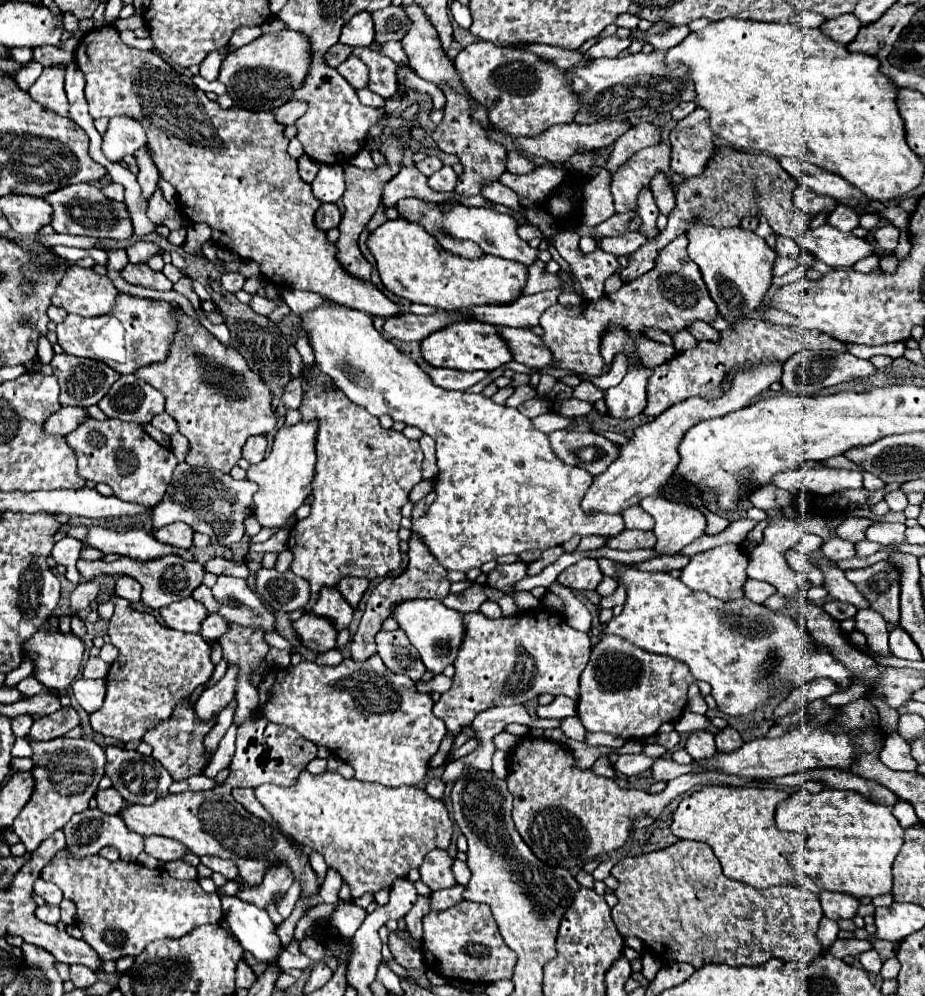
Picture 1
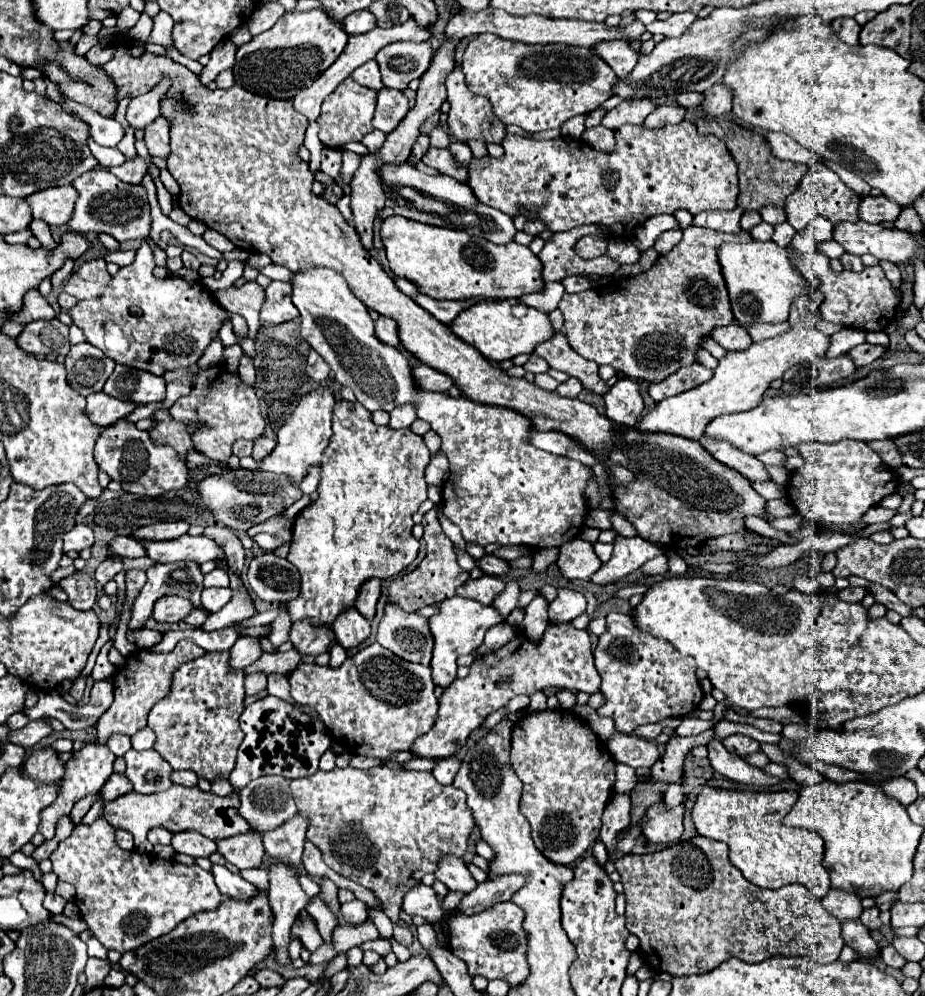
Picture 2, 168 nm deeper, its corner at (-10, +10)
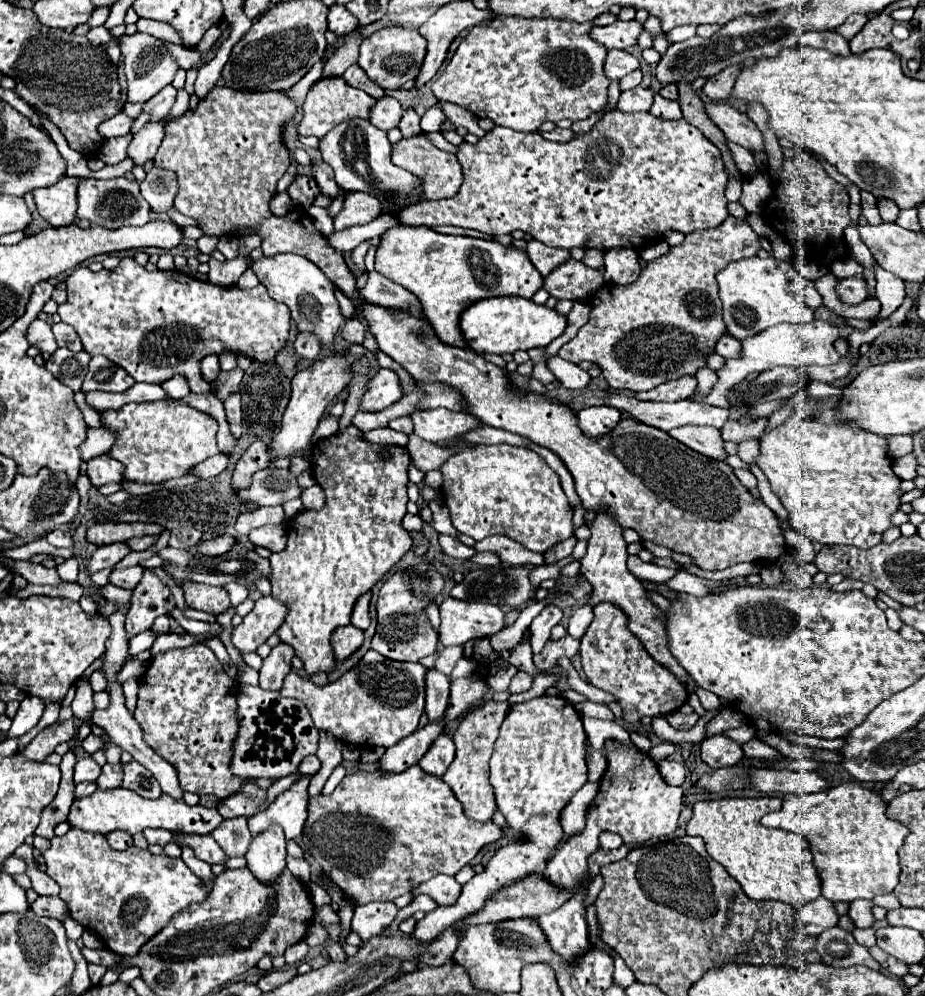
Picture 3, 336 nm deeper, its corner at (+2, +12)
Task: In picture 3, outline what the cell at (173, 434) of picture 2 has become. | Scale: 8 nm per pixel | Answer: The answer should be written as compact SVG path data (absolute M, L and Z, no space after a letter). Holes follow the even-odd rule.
M157 400L157 402L145 402L145 404L125 404L121 410L103 410L99 412L101 426L115 434L115 444L109 450L111 458L117 458L125 470L123 480L127 482L139 482L139 484L161 484L165 480L181 478L189 474L199 462L207 460L209 456L219 454L217 448L217 422L213 416L199 412L191 408L189 404L183 404L181 400Z

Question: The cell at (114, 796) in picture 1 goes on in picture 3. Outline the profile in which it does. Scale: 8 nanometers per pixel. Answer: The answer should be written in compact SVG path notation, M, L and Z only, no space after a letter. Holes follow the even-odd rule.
M105 764L101 776L97 778L97 788L101 788L101 790L119 788L121 786L121 778L123 778L121 764Z

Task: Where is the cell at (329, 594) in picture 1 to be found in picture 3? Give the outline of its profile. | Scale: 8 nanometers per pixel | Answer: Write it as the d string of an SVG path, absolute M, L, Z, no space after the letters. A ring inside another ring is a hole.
M343 626L341 630L333 632L331 638L333 650L335 650L335 658L337 660L347 660L355 650L361 648L363 644L363 632L359 632L355 626Z

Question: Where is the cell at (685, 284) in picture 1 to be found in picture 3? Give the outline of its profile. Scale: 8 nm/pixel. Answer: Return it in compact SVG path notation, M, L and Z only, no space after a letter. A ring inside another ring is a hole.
M729 216L721 226L713 230L697 230L687 234L681 246L671 248L669 254L649 262L637 282L627 286L605 284L593 294L589 322L577 332L573 340L561 346L559 356L567 362L597 362L603 370L603 378L611 388L619 390L651 390L663 382L677 380L681 376L695 376L695 372L707 366L707 356L715 352L717 340L727 332L721 312L721 300L717 294L715 276L729 264L743 258L753 258L761 250L759 236L747 224L745 218Z

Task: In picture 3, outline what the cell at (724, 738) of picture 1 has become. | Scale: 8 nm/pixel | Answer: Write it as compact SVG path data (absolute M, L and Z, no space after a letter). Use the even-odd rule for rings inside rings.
M719 734L701 740L699 748L701 748L701 760L711 768L735 766L743 758L741 746Z

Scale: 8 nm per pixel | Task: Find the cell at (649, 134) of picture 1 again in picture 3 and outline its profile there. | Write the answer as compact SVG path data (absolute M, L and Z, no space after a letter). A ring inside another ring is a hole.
M655 94L655 102L651 106L651 112L663 120L679 120L681 118L679 102L677 100L665 100L659 94Z

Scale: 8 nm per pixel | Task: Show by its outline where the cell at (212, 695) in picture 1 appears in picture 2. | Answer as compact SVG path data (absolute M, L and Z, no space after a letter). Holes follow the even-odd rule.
M243 636L243 638L237 638L235 646L231 648L229 652L229 668L231 672L235 670L245 670L249 664L253 664L255 660L259 660L261 656L261 646L259 646L259 640L253 638L253 636Z

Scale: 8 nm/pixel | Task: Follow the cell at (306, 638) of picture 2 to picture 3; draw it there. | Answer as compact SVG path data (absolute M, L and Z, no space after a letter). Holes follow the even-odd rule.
M281 642L277 644L267 658L263 658L263 666L259 670L259 688L263 690L281 690L283 678L287 670L291 670L291 658L293 658L293 648L289 644Z

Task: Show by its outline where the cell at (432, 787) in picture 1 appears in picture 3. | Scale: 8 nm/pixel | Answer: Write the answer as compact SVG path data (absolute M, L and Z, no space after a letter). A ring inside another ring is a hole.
M441 732L439 738L431 744L431 748L425 752L425 756L419 760L419 766L435 776L443 776L449 764L453 762L455 756L455 744L453 736L447 732Z

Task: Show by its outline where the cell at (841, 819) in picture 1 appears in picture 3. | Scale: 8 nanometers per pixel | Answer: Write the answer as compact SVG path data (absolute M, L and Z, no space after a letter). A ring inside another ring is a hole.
M849 782L809 796L789 794L783 798L783 808L763 816L761 824L795 832L809 842L823 884L821 890L827 900L871 900L877 894L893 892L897 886L901 872L897 850L907 834L905 826L885 816L885 808L887 804L877 792Z

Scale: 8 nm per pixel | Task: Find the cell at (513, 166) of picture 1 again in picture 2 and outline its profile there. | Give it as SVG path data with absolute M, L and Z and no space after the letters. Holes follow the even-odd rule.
M681 122L659 130L645 130L641 126L625 124L615 132L617 150L605 154L591 150L583 140L555 138L555 140L531 140L509 134L503 140L503 158L487 156L483 160L471 160L469 186L473 194L487 206L493 206L509 216L517 214L517 206L525 208L529 220L541 220L551 232L565 232L581 224L601 222L611 228L615 238L631 238L635 228L647 218L657 214L673 214L677 208L685 208L691 214L703 210L733 210L737 206L737 166L729 156L729 150L715 136L699 136L695 124Z

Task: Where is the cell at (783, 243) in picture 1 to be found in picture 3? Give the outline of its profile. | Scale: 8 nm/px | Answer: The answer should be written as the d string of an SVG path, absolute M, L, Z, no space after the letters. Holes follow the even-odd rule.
M813 320L809 324L777 324L771 326L769 330L763 330L761 334L747 338L743 342L743 356L741 358L733 358L727 360L727 364L717 372L719 382L713 386L711 394L707 394L705 398L699 396L689 396L689 400L697 400L697 402L705 402L711 406L721 406L721 408L729 408L727 404L727 394L729 390L739 384L741 380L747 378L747 374L755 372L759 374L761 370L769 370L775 366L801 366L801 364L837 364L841 360L841 354L835 350L835 342L841 338L841 328L833 322L827 320Z

